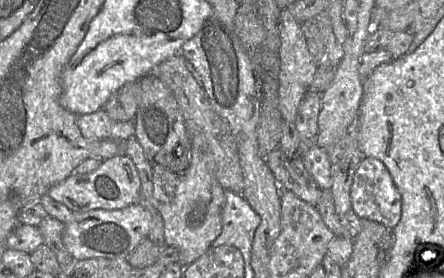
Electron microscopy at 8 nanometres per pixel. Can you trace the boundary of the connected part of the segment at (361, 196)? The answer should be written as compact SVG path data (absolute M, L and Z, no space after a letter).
M364 157L351 186L351 211L361 219L368 219L394 229L401 219L401 195L386 166L378 159Z

